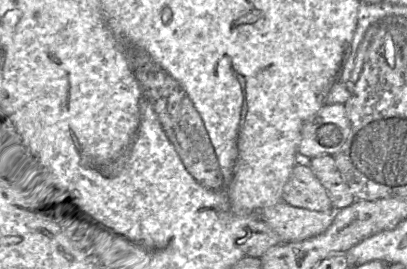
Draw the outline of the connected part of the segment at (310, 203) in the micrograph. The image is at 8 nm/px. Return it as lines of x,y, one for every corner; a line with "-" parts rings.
299,160
286,182
282,201
299,208
319,212
335,212
330,197
305,160

